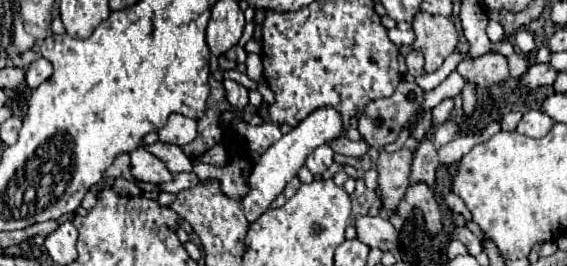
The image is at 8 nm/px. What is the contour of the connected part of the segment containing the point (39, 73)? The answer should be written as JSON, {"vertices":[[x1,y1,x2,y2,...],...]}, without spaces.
{"vertices":[[38,56,28,68,26,68,26,82,30,88,38,88,44,80,48,80,52,76,52,64]]}

